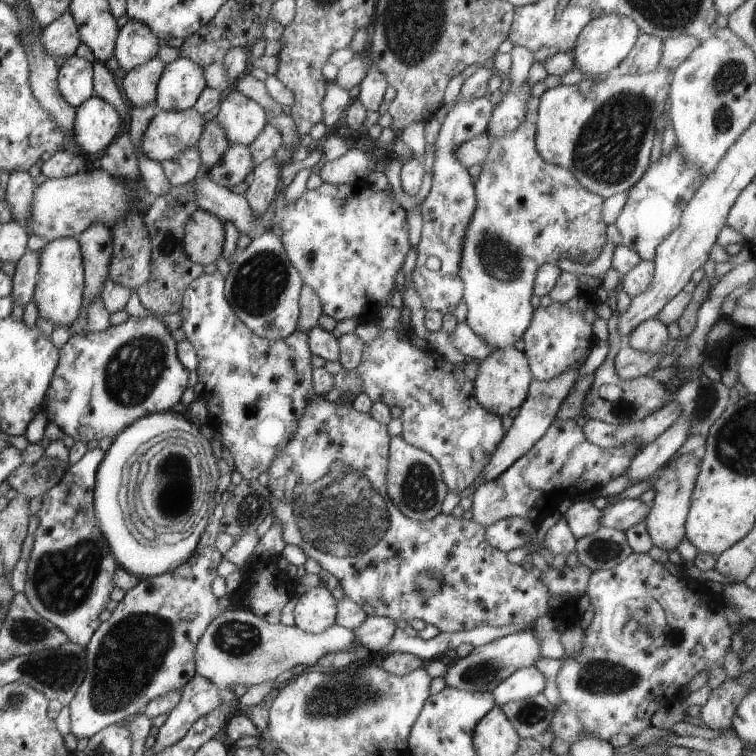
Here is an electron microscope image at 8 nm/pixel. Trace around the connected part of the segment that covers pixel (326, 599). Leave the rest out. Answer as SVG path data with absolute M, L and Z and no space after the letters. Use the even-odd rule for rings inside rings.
M316 586L299 597L294 608L295 625L304 632L318 634L335 623L337 600L326 586Z

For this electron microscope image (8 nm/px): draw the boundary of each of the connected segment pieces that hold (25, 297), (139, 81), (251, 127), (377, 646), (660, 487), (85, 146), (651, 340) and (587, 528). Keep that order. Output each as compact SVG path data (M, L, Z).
M30 249L16 263L16 270L12 277L13 288L10 292L13 305L19 303L24 308L30 300L33 300L36 282L38 282L36 276L38 276L39 260L40 251Z
M154 56L142 66L127 71L122 80L123 94L133 106L144 108L155 102L157 86L166 65L159 56Z
M234 87L218 106L218 114L215 118L218 120L218 124L222 124L230 145L249 145L267 123L267 114L264 108L255 100L235 90Z
M369 616L354 632L360 644L373 653L386 648L397 629L396 621L391 618Z
M700 452L682 454L678 458L666 462L662 468L658 468L654 472L654 475L644 480L649 482L650 488L656 492L654 505L645 518L647 530L653 546L665 550L667 553L677 550L678 544L684 540L691 496L696 486L696 478L700 474L700 464L702 464Z
M97 95L85 100L76 110L74 119L74 142L94 158L120 134L123 118L108 101Z
M654 317L636 326L625 343L640 352L658 352L668 344L668 340L668 329Z
M580 500L573 502L563 514L577 539L588 536L600 528L602 509L596 508L591 501Z

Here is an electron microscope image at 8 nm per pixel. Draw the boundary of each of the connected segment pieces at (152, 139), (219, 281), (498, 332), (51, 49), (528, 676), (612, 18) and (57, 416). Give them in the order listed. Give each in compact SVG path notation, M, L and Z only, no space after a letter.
M194 107L180 111L159 110L146 126L140 154L156 162L172 160L198 144L204 126L204 116Z
M216 271L214 274L202 273L202 276L195 278L190 284L188 288L186 288L186 292L184 292L184 296L182 297L182 308L180 308L180 316L182 316L182 330L184 330L184 334L186 334L186 338L192 343L196 350L196 354L198 354L198 375L199 375L199 394L204 396L204 400L206 400L206 406L208 406L208 422L207 424L211 426L212 429L220 432L222 436L222 446L223 448L227 448L232 454L232 458L234 460L234 468L240 474L242 474L243 478L246 480L258 480L260 474L264 472L268 472L270 470L270 466L272 466L272 460L274 460L274 456L290 442L290 438L294 436L294 432L298 430L298 418L300 416L304 416L304 412L306 412L306 406L310 402L310 399L314 400L314 396L316 396L316 391L314 388L313 380L312 380L312 371L313 366L311 365L311 355L312 352L309 346L309 336L310 332L306 330L306 332L300 332L300 330L296 329L288 338L284 338L284 340L268 340L267 338L260 338L257 334L254 334L237 316L230 304L228 304L228 299L226 298L225 290L225 280L226 277L222 276L220 272Z
M528 117L514 132L500 138L489 136L490 150L474 183L476 210L462 240L459 274L464 282L463 298L467 306L465 323L495 349L513 346L530 326L535 310L530 299L538 268L558 260L591 263L603 252L609 234L602 219L605 198L586 190L572 170L554 166L540 156L536 148L536 128L534 118Z
M69 11L43 27L41 34L44 50L48 54L52 54L52 58L56 58L56 60L74 55L76 48L81 43L74 16Z
M535 665L515 670L498 686L493 695L496 705L502 706L514 700L522 700L528 696L540 694L546 688L546 676Z
M607 14L594 18L584 26L584 30L578 36L576 48L573 50L574 67L593 77L609 73L630 54L640 33L639 26L628 16Z
M146 312L141 316L130 316L125 322L110 325L100 332L71 334L60 349L58 366L41 405L48 423L56 424L61 432L72 436L76 442L99 441L106 436L114 439L143 416L179 409L182 394L188 388L189 370L180 364L176 344L178 342L165 324Z

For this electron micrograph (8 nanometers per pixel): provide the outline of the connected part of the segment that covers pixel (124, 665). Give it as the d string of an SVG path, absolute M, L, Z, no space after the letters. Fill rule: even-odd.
M218 503L210 522L204 529L194 554L185 563L164 574L141 578L136 586L125 592L124 598L118 602L108 620L102 621L85 646L87 656L86 676L78 687L76 696L70 706L70 732L76 738L90 738L100 732L105 726L122 723L143 712L150 702L162 694L172 690L181 690L194 678L196 662L196 646L210 622L221 612L218 608L218 598L212 592L212 582L218 574L216 568L223 555L215 545L220 533L221 518L224 505Z

